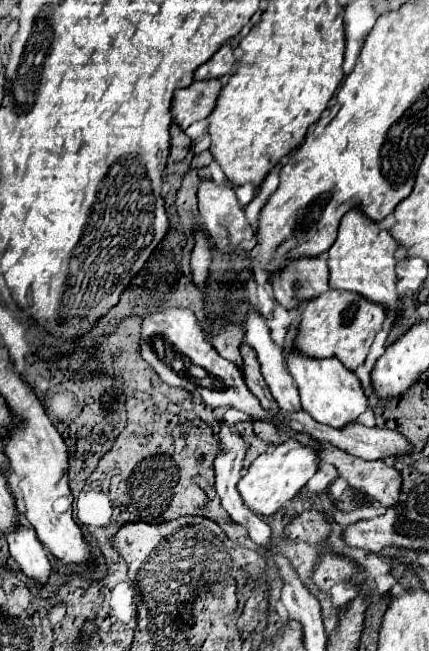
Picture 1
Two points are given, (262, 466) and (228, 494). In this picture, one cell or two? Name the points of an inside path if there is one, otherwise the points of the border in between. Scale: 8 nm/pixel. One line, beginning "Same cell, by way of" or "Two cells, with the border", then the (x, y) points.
Two cells, with the border (246, 467), (237, 485), (237, 489), (247, 507), (257, 512), (257, 515), (264, 517)

